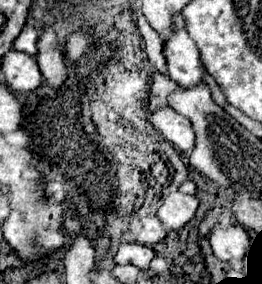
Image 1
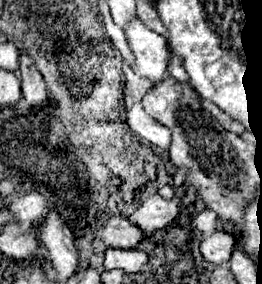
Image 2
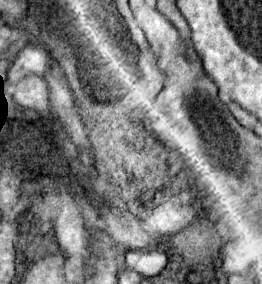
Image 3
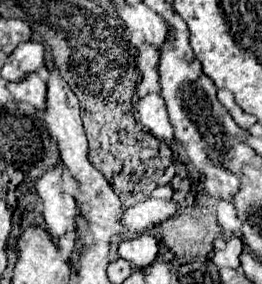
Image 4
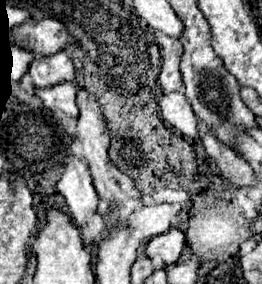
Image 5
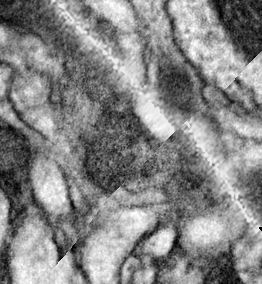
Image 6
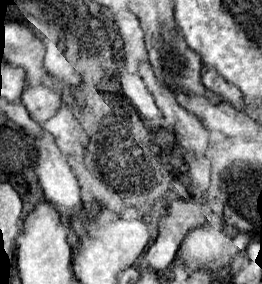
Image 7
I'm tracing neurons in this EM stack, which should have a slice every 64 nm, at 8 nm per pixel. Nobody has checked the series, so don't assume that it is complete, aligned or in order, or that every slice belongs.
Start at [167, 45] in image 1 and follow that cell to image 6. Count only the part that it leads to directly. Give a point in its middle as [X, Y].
[110, 2]

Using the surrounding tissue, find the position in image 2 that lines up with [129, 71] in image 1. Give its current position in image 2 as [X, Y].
[104, 77]

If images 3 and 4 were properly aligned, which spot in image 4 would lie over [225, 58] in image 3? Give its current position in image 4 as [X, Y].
[224, 61]

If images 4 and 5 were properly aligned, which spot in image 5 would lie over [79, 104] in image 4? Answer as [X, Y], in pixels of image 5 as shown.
[104, 104]

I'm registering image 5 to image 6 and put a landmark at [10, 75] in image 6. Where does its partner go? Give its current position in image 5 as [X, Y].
[34, 61]

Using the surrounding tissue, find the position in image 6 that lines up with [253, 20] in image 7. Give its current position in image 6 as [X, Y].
[252, 34]

